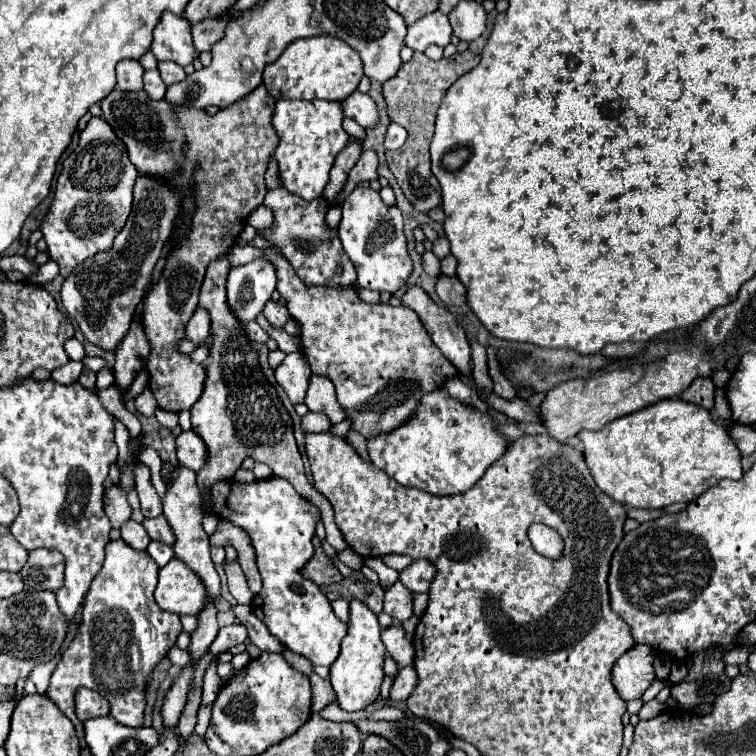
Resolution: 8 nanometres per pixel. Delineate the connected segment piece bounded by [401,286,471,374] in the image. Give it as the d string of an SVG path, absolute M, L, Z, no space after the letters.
M409 286L401 296L401 304L419 316L435 346L461 370L461 374L471 374L469 340L455 316L435 304L419 286Z

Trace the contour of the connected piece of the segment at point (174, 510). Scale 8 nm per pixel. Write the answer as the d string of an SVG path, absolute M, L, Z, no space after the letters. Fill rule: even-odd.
M181 468L181 476L177 476L177 488L167 488L167 496L163 500L163 514L177 536L177 542L173 546L175 556L179 560L183 560L189 568L193 568L193 572L201 578L201 582L211 598L219 598L221 596L221 582L219 582L219 574L217 574L213 560L211 560L211 554L209 554L209 536L205 534L205 530L201 526L205 512L201 508L199 488L195 484L195 472Z

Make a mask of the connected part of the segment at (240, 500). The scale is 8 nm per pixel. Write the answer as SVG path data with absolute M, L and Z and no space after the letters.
M269 476L251 484L241 484L233 478L213 484L209 488L207 508L213 516L243 528L251 538L263 578L263 588L251 602L253 614L291 652L305 656L313 666L331 666L339 656L339 644L347 634L347 624L337 620L321 588L301 574L315 550L311 540L321 520L317 506L305 500L285 478Z

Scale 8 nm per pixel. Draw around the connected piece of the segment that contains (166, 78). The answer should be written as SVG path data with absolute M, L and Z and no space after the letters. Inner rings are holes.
M171 60L159 62L159 64L157 64L157 70L159 70L159 74L161 74L161 78L163 78L163 82L165 82L167 86L169 86L169 84L173 84L173 82L179 82L179 80L183 80L183 78L185 78L183 68L181 68L179 64L171 62Z

